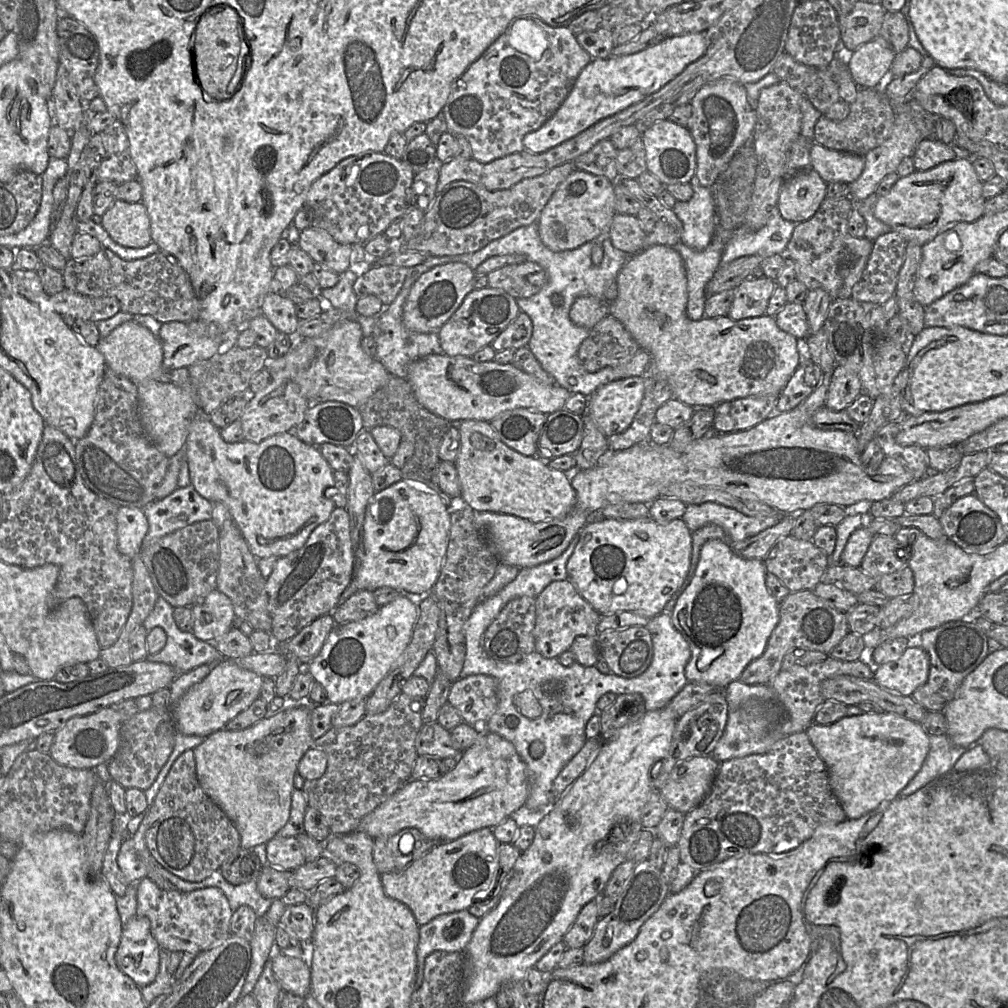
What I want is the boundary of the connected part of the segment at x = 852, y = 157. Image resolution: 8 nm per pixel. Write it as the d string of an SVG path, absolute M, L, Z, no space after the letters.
M814 143L810 149L810 168L815 170L826 182L850 184L864 168L864 156L828 149Z

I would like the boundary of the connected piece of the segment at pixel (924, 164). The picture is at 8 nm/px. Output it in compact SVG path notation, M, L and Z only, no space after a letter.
M925 138L917 146L913 155L916 170L925 171L942 162L965 158L972 159L967 150L957 144L944 144L934 138Z

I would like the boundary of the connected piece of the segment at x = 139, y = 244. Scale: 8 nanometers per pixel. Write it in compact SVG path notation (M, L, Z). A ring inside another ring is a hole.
M115 200L101 218L101 224L118 244L130 248L145 248L152 242L150 218L140 201L129 203Z

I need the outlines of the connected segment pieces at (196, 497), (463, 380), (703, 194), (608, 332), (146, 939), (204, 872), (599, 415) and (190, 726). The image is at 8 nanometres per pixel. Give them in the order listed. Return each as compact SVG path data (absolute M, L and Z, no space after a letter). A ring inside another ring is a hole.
M190 484L178 487L167 497L154 501L142 509L147 521L148 532L143 539L142 549L147 548L160 538L196 522L212 519L213 503L203 498Z
M430 354L413 361L406 380L413 388L418 402L433 414L448 421L480 420L490 422L497 415L517 408L527 408L544 414L565 409L565 403L571 392L558 384L548 386L535 377L517 369L512 364L499 364L494 360L477 362L472 357Z
M691 181L693 195L687 201L678 201L672 207L683 224L680 242L702 250L708 246L717 230L716 207L710 187Z
M608 314L581 343L578 358L584 369L593 373L605 367L627 364L639 349L639 344L624 325Z
M134 915L122 927L115 960L121 972L143 987L151 984L159 969L161 948L151 933L150 921Z
M193 749L183 752L173 763L162 783L153 803L145 816L148 827L145 841L155 861L170 873L189 882L200 882L215 870L219 870L224 861L239 850L239 833L227 815L203 792L197 779Z
M631 376L611 381L588 397L588 414L607 438L624 432L638 412L646 377Z
M224 658L201 682L191 686L171 709L178 731L185 735L207 737L224 728L259 698L263 678L240 667L236 661Z

